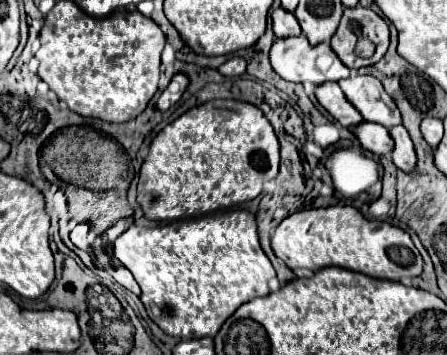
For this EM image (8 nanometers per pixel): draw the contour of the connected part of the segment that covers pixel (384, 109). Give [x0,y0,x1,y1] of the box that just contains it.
[339,71,401,129]

